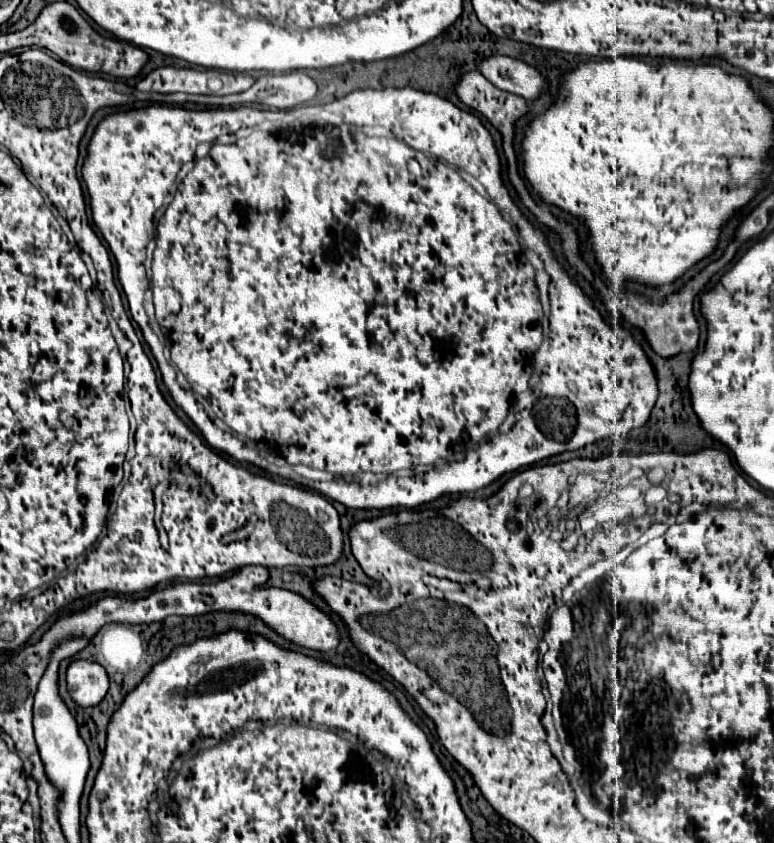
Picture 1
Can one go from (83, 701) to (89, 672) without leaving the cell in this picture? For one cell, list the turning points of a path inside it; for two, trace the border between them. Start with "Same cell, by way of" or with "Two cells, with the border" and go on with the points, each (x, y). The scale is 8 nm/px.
Same cell, by way of (85, 679)

